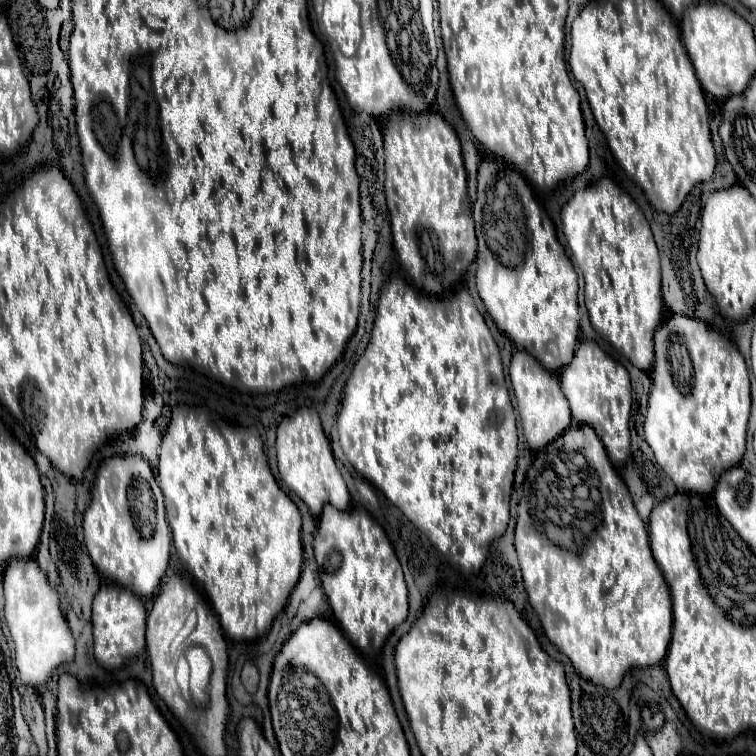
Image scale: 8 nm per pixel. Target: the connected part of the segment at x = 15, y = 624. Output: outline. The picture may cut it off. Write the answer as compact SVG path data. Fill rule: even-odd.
M13 559L13 561L9 561L9 565L5 569L5 621L7 621L7 627L9 627L13 643L15 643L15 661L17 661L21 681L25 685L41 687L41 685L45 685L45 681L49 679L51 671L57 665L73 661L75 641L73 641L71 629L67 625L67 619L61 611L59 593L57 593L57 589L53 589L49 585L47 575L41 571L41 567L37 567L35 559L19 559L19 561Z

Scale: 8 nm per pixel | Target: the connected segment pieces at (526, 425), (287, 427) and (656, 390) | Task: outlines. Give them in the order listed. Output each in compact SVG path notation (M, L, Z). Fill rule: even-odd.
M527 351L513 353L509 379L513 385L515 399L517 399L525 439L531 449L535 451L543 449L549 441L557 439L557 435L561 435L573 421L571 411L569 411L569 401L565 399L561 391L559 379L555 373L545 371L545 367L541 367L541 363L537 363L537 359L533 359L533 355L529 355Z
M303 407L291 417L283 417L277 425L277 463L283 483L293 491L317 517L325 503L333 503L337 509L349 509L349 491L337 469L331 443L323 433L321 419L313 407Z
M671 313L655 335L655 367L651 371L651 379L653 379L653 389L643 425L645 441L649 443L657 463L663 467L663 471L673 479L673 483L681 491L693 491L703 495L711 493L719 473L741 463L747 445L747 423L751 413L751 381L745 357L731 339L711 329L709 323L699 319L689 319L683 313ZM669 333L679 333L689 349L693 365L693 387L689 389L689 393L679 391L673 373L669 369L667 349L665 349L665 337L669 337Z

